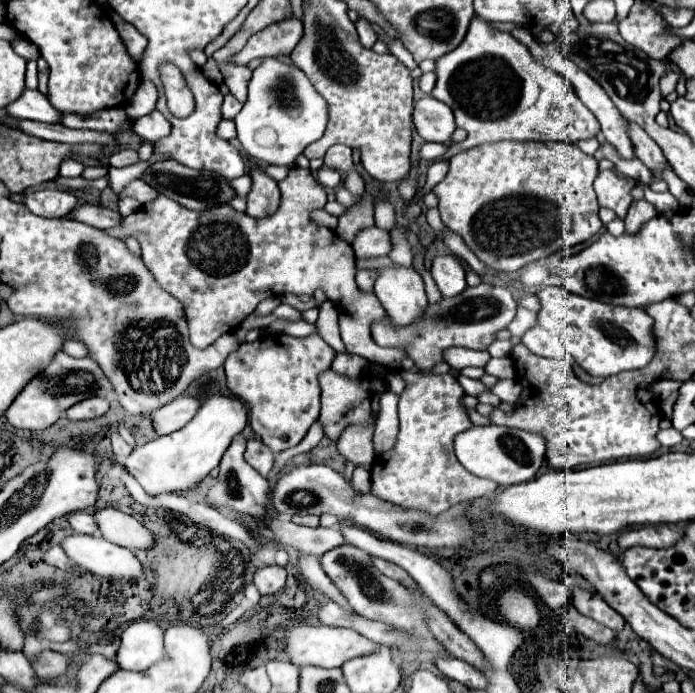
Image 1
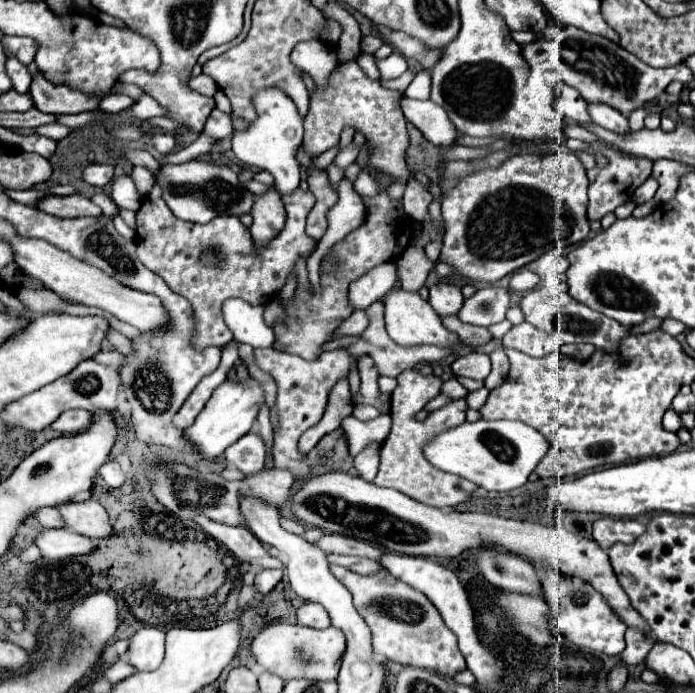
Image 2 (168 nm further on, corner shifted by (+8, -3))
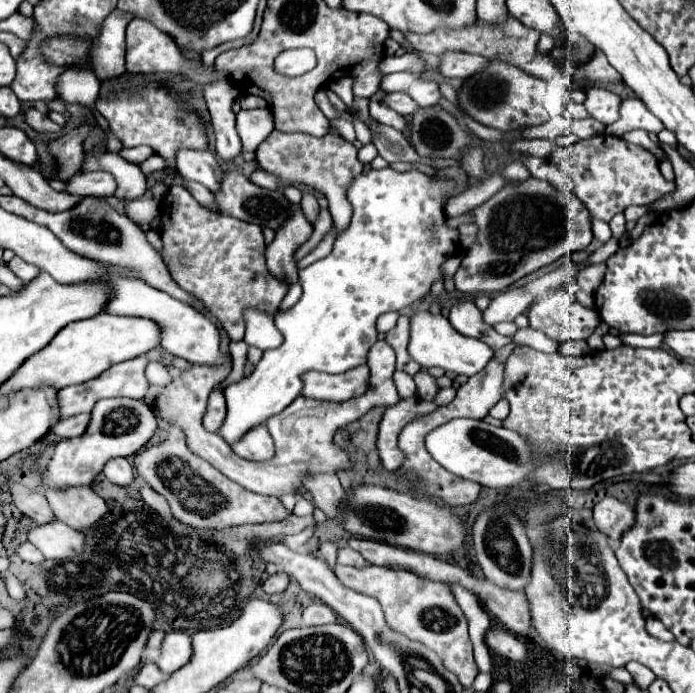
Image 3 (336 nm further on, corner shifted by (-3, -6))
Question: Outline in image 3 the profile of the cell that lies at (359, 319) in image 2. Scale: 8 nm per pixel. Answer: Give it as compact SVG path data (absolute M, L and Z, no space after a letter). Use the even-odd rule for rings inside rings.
M383 313L379 319L377 319L377 331L379 331L379 335L385 335L389 329L393 329L395 327L395 323L397 323L397 313Z

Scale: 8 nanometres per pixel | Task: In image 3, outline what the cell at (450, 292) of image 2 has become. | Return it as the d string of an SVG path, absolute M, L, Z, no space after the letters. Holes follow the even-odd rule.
M471 299L459 301L451 307L449 311L449 323L463 335L467 337L475 337L481 339L483 343L487 343L493 351L503 349L505 345L513 343L511 337L503 337L499 335L493 327L485 325L481 319L481 311L477 309L477 305Z

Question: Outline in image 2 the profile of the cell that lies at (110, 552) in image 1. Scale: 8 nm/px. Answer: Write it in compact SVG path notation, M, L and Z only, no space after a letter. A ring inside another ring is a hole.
M66 528L42 530L34 538L34 544L40 548L44 558L56 558L56 560L62 560L68 556L78 556L78 554L88 554L94 550L90 538L70 532Z

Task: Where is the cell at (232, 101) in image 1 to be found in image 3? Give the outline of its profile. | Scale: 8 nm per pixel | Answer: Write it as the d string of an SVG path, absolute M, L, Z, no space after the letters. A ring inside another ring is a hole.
M229 79L207 84L204 88L204 98L215 131L215 151L225 161L231 161L241 153L241 141L235 129L235 113L231 111L239 94L239 88Z

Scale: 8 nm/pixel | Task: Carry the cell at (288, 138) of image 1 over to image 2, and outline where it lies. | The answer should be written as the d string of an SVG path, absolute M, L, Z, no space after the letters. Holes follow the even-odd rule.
M266 88L256 94L254 106L260 118L254 120L248 130L236 132L232 136L232 152L244 164L268 170L274 176L276 190L280 194L292 194L300 184L300 164L296 160L296 150L300 148L304 134L302 118L296 110L296 104L282 90Z

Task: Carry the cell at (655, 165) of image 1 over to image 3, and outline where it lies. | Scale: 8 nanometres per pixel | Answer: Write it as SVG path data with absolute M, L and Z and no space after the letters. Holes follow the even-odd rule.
M591 87L585 93L587 93L587 99L583 105L593 119L597 119L603 125L609 125L619 119L619 107L621 107L619 95L603 87Z

